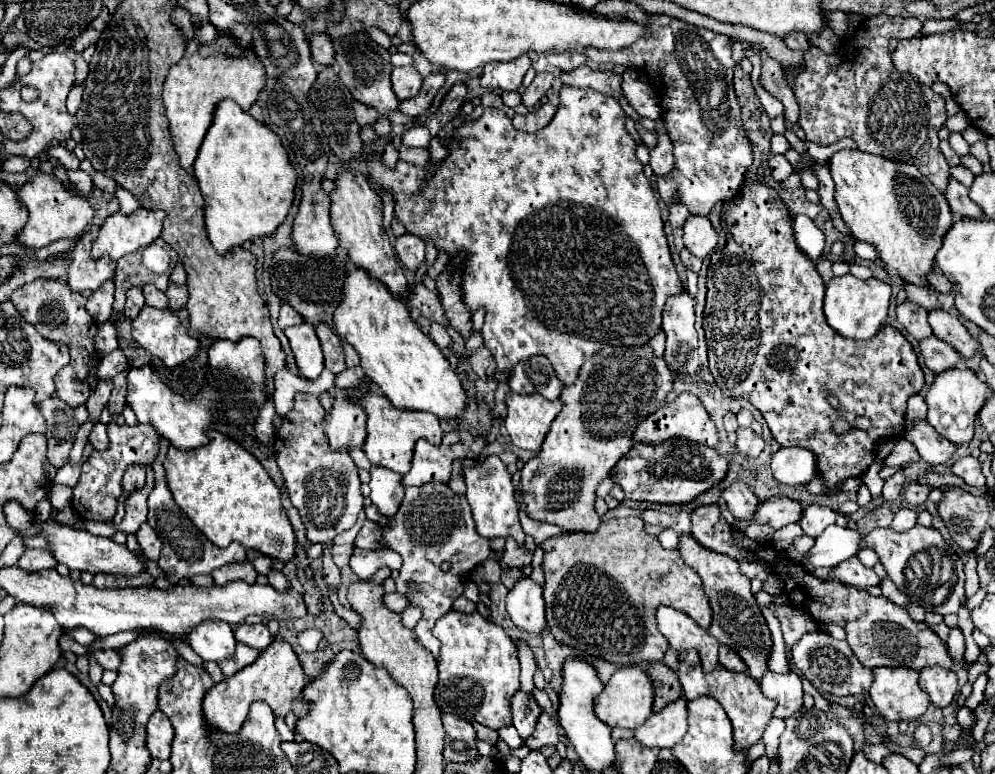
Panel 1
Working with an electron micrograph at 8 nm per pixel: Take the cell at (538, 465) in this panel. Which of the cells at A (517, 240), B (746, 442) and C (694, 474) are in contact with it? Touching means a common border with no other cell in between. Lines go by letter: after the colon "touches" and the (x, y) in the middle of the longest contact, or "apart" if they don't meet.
A: touches (599, 351)
B: apart
C: touches (620, 458)

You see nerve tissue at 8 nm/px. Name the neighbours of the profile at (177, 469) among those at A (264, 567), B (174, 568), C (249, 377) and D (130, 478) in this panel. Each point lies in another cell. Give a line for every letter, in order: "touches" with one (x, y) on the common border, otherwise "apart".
A: touches (262, 554)
B: touches (188, 516)
C: touches (195, 447)
D: apart

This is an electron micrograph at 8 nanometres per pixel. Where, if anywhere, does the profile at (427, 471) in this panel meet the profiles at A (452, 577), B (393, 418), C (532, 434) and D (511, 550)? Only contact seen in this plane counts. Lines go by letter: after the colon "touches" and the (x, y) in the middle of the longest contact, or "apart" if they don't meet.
A: touches (427, 483)
B: touches (414, 450)
C: apart
D: apart

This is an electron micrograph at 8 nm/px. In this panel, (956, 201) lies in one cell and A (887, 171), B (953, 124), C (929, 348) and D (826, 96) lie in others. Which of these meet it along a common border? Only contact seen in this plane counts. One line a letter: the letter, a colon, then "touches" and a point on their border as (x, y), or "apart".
A: touches (949, 205)
B: apart
C: apart
D: touches (947, 184)

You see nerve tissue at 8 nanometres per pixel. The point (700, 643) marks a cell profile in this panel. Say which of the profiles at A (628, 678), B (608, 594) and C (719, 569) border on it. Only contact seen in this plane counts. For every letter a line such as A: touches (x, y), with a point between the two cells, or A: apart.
A: apart
B: touches (674, 609)
C: touches (713, 636)

